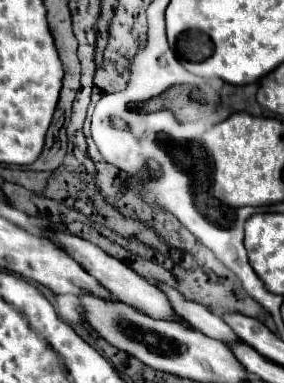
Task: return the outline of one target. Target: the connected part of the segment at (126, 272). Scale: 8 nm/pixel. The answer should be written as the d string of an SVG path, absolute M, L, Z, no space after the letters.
M49 229L47 231L47 237L55 239L57 243L61 243L61 247L67 247L67 251L71 251L71 255L75 255L79 259L79 265L83 265L83 269L91 275L95 275L95 279L99 279L119 301L123 301L125 305L153 317L153 319L167 319L167 321L177 321L177 323L185 323L185 319L181 319L175 309L171 307L167 295L153 283L149 283L147 279L143 279L141 275L137 275L131 267L127 267L123 261L107 255L105 251L101 251L99 247L95 247L93 243L87 243L85 239L79 239L75 235L69 235L69 233L61 233L61 231L55 231L55 229Z

